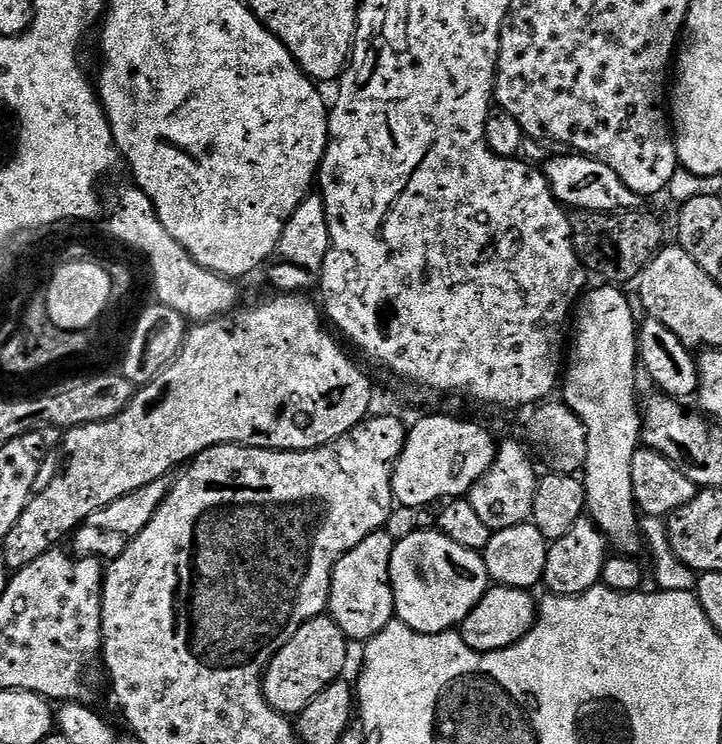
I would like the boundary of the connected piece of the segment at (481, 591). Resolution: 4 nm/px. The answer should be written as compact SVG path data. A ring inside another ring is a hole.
M438 530L432 532L408 532L392 545L388 562L388 584L392 590L392 607L399 623L422 634L447 632L455 629L471 608L480 601L490 587L490 577L479 551L450 542Z

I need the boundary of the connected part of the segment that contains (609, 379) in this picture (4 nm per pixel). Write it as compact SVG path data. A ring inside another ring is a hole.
M600 282L597 288L592 288L580 300L580 305L575 305L574 315L570 320L570 328L572 324L572 349L568 352L568 365L563 365L562 368L562 392L564 388L564 396L562 395L562 403L571 410L576 419L582 425L582 445L584 444L584 476L582 475L582 483L584 486L584 502L586 505L587 515L590 517L592 523L603 533L606 537L607 543L612 544L613 549L619 550L624 554L636 554L640 546L642 548L642 533L641 525L636 520L638 517L638 509L636 507L636 499L632 493L632 483L630 482L630 474L628 473L628 461L630 459L630 447L628 448L628 379L632 376L632 364L637 363L638 357L636 354L636 326L638 323L637 317L632 317L632 308L628 305L628 300L615 288L615 283Z

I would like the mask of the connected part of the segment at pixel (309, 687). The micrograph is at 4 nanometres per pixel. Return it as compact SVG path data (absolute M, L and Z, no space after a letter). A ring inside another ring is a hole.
M327 614L305 619L301 624L304 625L273 654L262 672L264 697L276 712L301 713L321 689L341 675L340 667L350 647L344 631Z

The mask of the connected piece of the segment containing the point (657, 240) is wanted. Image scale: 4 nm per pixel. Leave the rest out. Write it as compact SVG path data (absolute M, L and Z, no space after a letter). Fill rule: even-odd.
M621 210L619 212L581 212L571 217L572 247L576 249L576 259L600 278L616 278L623 272L635 273L640 265L665 243L664 228L656 216L641 210Z

